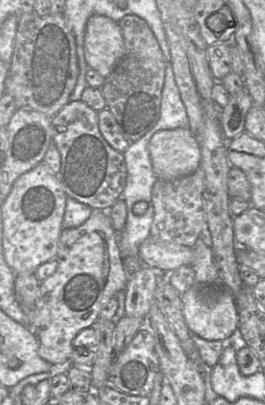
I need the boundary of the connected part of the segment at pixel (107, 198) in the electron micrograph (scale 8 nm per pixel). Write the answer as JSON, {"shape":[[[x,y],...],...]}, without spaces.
{"shape":[[[70,101],[53,118],[53,143],[57,147],[61,166],[56,174],[67,195],[93,210],[105,211],[120,198],[126,185],[127,168],[122,152],[112,148],[98,126],[98,111],[87,104]]]}

